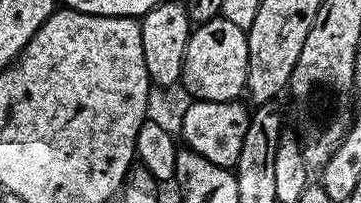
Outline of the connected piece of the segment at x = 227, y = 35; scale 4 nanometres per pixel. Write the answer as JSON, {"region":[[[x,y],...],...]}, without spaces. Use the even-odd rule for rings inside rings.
{"region":[[[212,18],[192,27],[183,56],[180,85],[202,102],[231,102],[246,93],[249,39],[246,31],[235,28],[231,20]]]}

